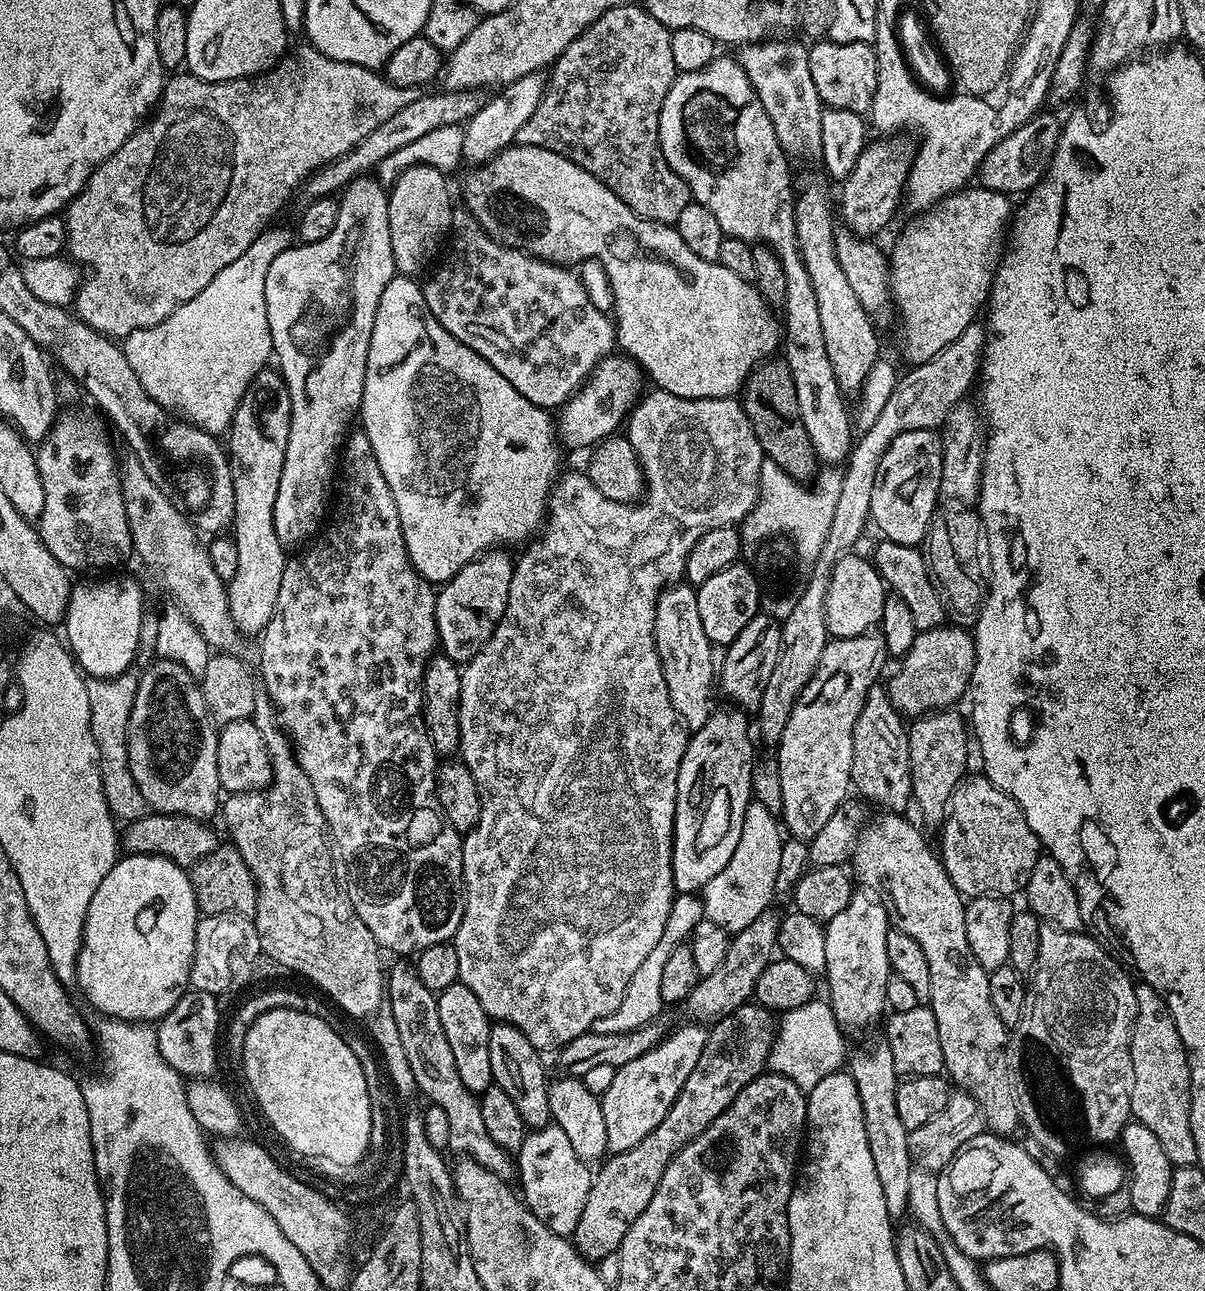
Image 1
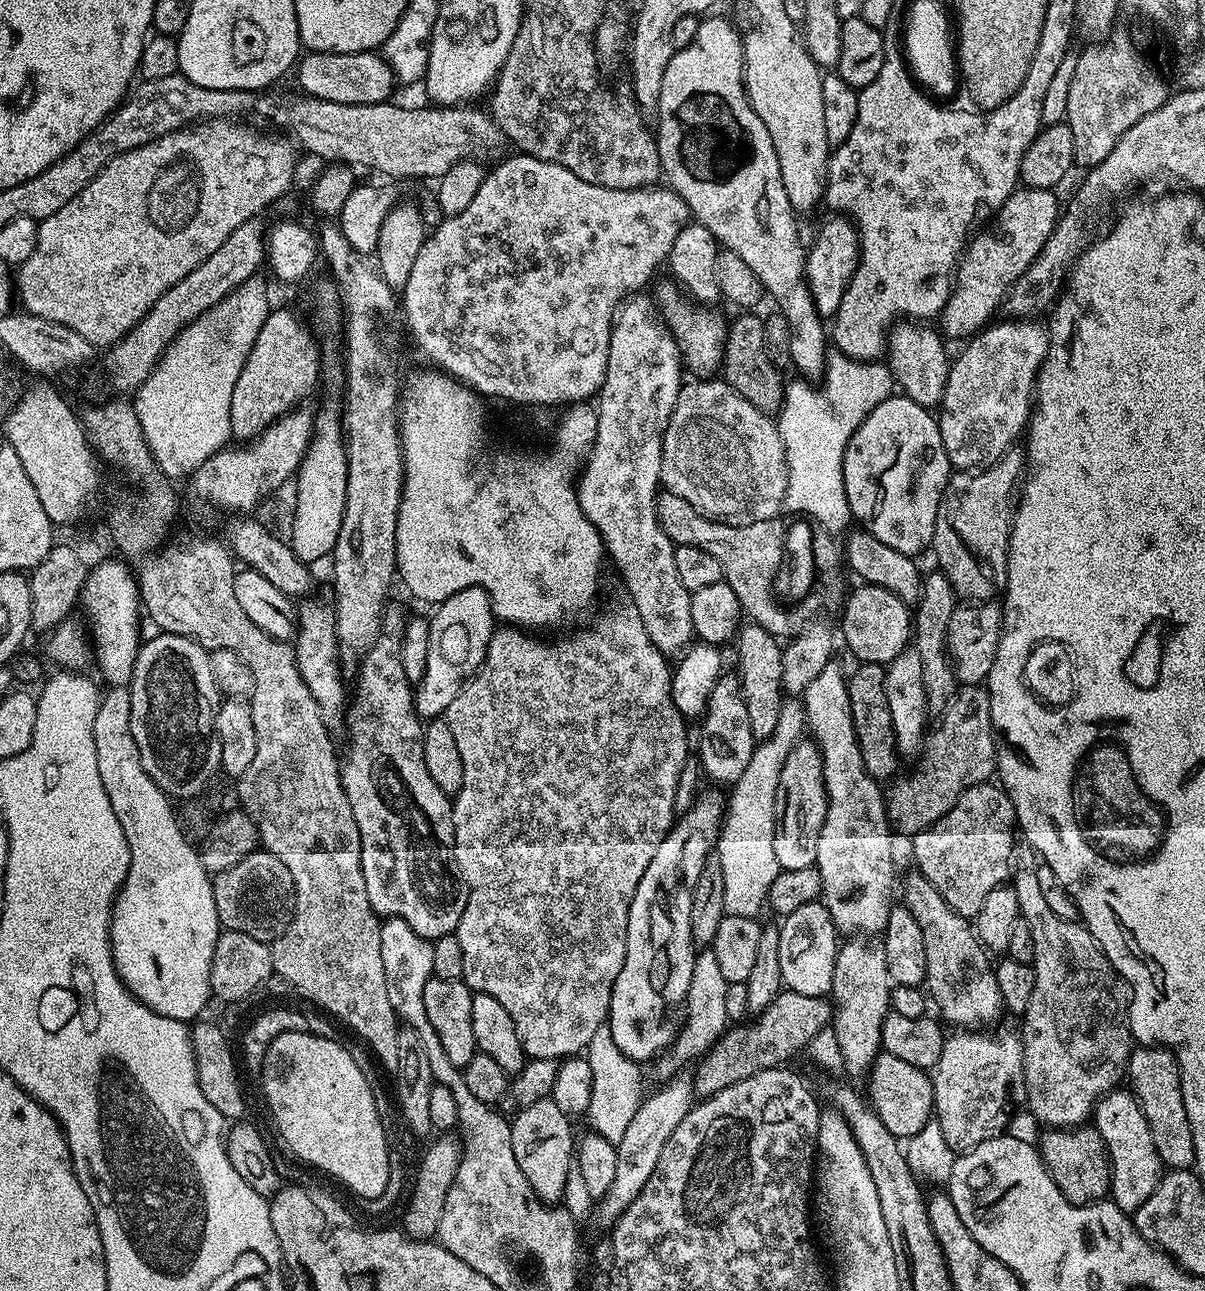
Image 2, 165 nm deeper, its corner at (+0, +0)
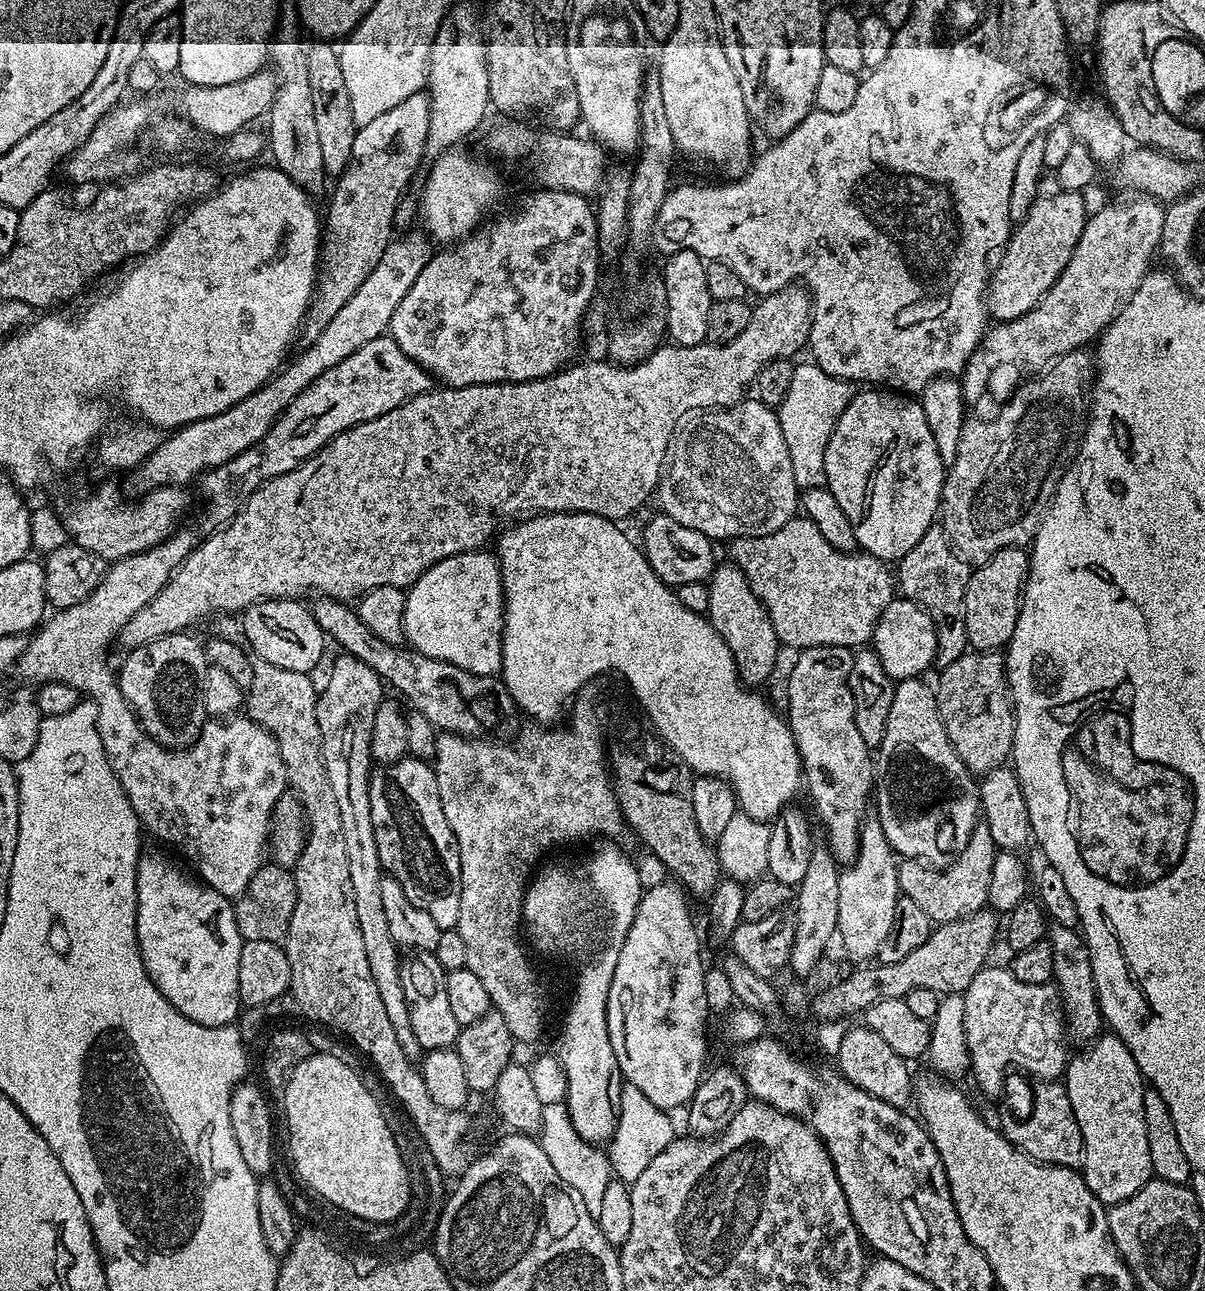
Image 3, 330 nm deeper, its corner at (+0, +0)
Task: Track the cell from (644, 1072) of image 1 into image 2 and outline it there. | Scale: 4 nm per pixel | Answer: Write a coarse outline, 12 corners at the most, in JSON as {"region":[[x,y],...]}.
{"region":[[696,953],[686,1019],[654,1067],[671,1078],[724,1035],[726,978]]}

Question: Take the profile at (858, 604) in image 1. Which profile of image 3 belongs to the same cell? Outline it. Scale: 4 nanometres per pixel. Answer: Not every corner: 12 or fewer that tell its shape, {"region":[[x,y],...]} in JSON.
{"region":[[894,598],[870,641],[893,682],[936,662],[930,614]]}

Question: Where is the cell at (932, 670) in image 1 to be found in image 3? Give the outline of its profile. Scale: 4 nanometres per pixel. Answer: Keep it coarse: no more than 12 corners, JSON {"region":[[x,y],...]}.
{"region":[[1003,548],[972,568],[964,617],[977,652],[1014,634],[1030,556]]}

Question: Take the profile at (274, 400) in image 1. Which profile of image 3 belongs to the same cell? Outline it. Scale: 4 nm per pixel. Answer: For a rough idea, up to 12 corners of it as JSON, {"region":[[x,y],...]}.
{"region":[[427,91],[359,125],[328,204],[302,336],[394,239],[426,160]]}

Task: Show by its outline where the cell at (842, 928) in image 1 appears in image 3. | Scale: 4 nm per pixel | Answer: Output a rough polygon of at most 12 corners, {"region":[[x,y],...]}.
{"region":[[814,646],[786,719],[841,865],[860,849],[874,756],[858,734],[853,649]]}

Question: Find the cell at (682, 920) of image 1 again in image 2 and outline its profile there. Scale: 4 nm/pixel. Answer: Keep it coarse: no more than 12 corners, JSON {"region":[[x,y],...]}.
{"region":[[607,1026],[590,1038],[586,1120],[616,1145],[646,1095]]}

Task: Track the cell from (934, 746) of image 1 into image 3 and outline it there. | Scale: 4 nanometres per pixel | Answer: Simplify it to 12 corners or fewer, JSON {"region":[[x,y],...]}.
{"region":[[942,526],[898,562],[903,599],[926,610],[937,669],[969,651],[972,568]]}

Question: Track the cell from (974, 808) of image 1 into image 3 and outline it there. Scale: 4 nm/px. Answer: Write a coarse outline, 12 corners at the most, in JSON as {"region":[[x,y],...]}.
{"region":[[977,823],[947,868],[905,859],[900,891],[939,926],[985,911],[997,846]]}

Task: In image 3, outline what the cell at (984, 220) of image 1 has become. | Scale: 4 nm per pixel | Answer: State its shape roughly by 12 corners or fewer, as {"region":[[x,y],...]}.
{"region":[[1080,192],[1041,195],[990,272],[993,321],[1022,318],[1082,238]]}

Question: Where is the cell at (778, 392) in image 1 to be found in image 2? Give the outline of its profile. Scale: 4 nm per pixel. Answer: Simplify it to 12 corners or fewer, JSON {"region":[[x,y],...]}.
{"region":[[764,321],[728,324],[722,378],[769,414],[783,406],[785,373],[766,354]]}

